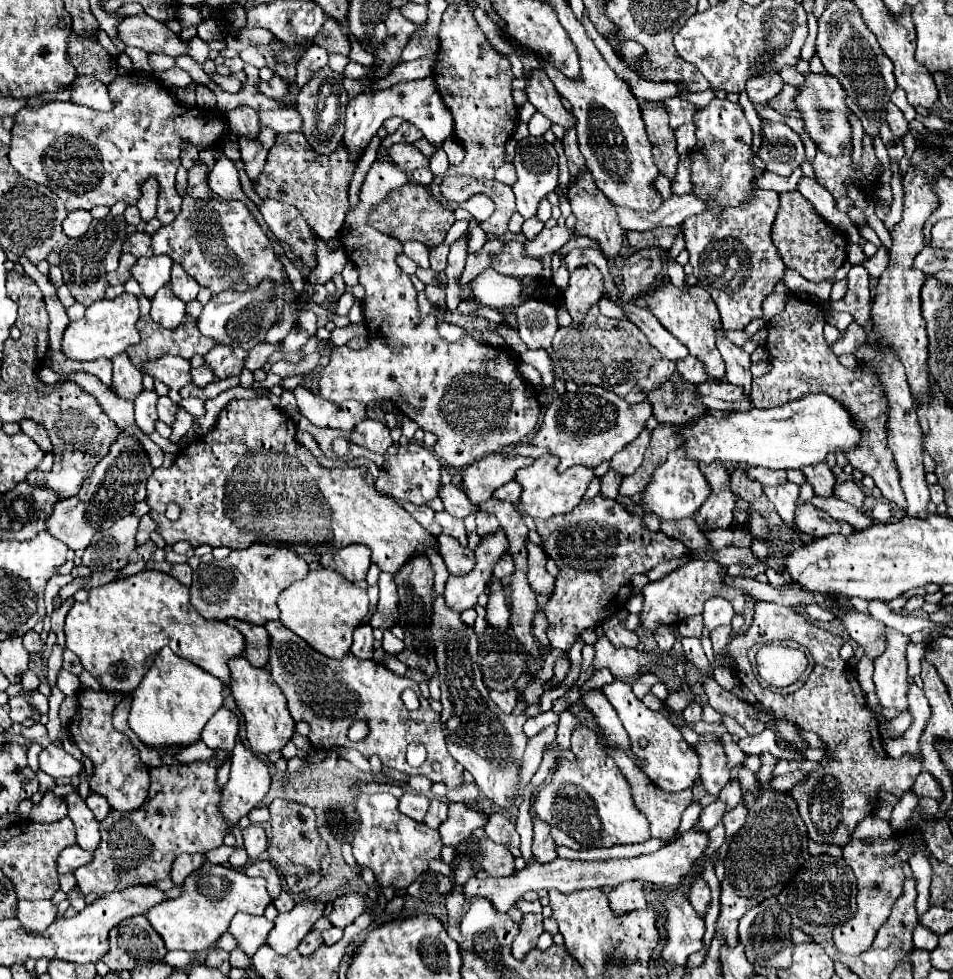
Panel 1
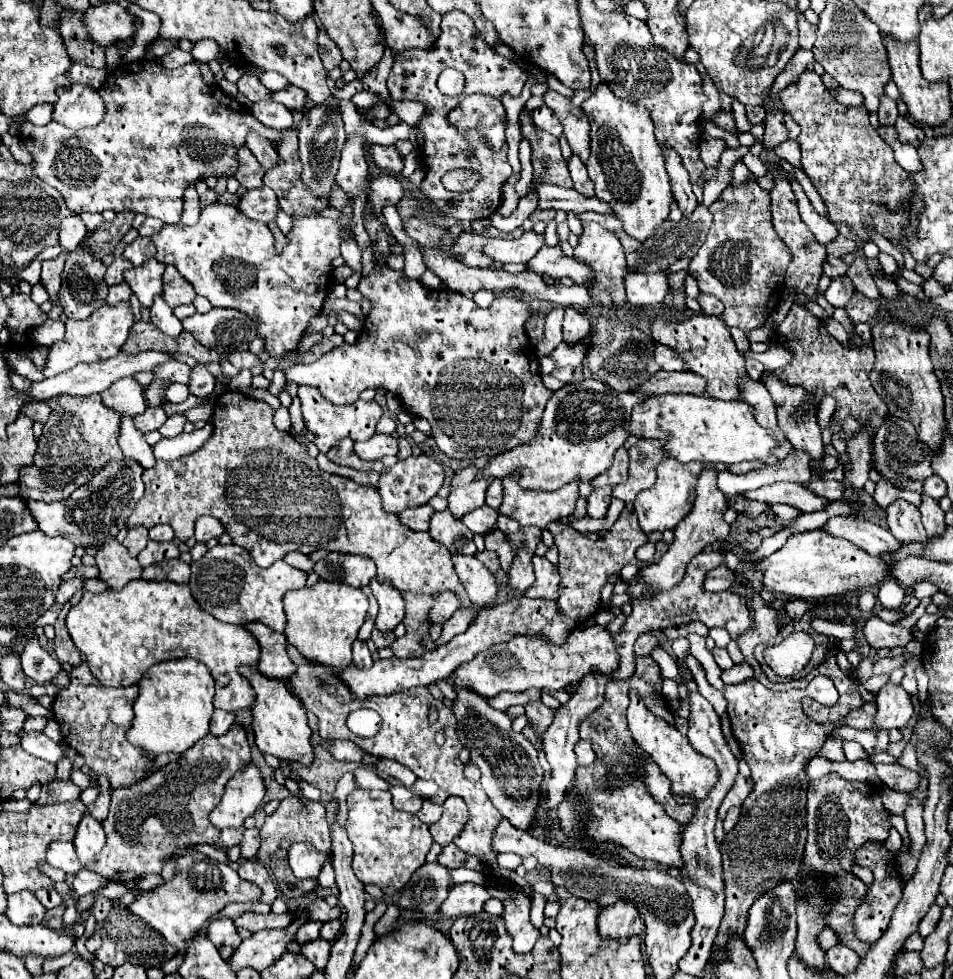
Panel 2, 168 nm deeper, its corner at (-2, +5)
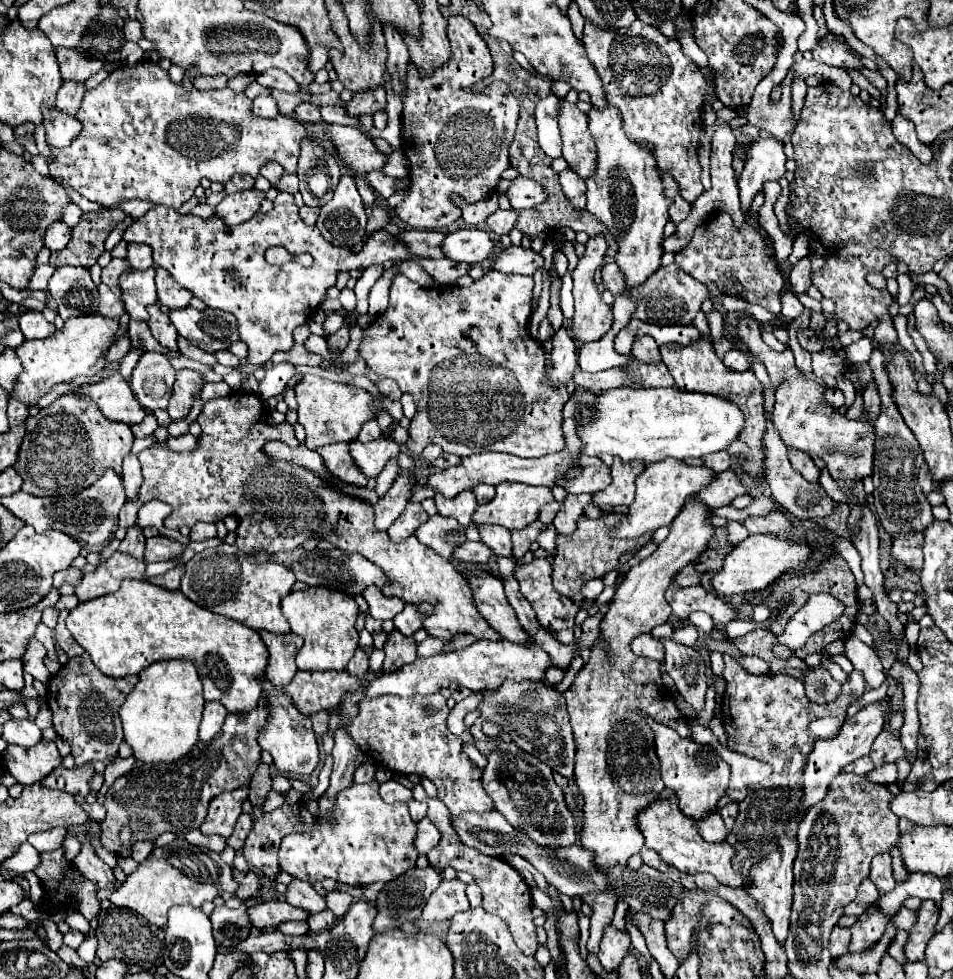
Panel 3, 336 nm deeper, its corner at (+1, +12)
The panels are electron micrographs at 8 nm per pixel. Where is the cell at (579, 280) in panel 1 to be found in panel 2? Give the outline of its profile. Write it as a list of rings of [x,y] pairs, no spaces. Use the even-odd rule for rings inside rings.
[[[573,308],[565,310],[563,320],[563,342],[573,348],[589,334],[589,316],[575,312]]]

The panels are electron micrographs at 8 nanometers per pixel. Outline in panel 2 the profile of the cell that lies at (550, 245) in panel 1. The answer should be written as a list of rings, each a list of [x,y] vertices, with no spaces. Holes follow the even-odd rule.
[[[525,232],[519,240],[515,238],[489,238],[489,242],[481,248],[481,252],[501,264],[509,262],[527,262],[535,252],[545,244],[543,236],[537,236],[535,232]]]

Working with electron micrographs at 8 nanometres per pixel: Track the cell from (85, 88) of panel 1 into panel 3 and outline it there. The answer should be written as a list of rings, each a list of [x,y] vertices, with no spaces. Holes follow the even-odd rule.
[[[44,107],[44,127],[46,139],[54,147],[70,145],[70,141],[82,131],[78,117],[68,117],[68,113],[60,113],[56,107]]]

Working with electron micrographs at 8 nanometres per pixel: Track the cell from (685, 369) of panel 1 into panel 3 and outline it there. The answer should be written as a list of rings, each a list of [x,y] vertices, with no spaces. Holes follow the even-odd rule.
[[[644,335],[640,339],[634,341],[632,345],[632,357],[636,357],[638,361],[662,361],[660,357],[660,351],[656,349],[656,341],[650,337],[650,335]]]

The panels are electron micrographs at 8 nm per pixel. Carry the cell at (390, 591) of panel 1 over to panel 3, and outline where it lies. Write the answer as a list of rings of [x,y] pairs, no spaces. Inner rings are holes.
[[[368,585],[368,589],[364,589],[362,595],[368,601],[368,613],[378,621],[394,619],[406,605],[404,601],[400,601],[396,597],[382,595],[380,587],[376,587],[376,585]]]

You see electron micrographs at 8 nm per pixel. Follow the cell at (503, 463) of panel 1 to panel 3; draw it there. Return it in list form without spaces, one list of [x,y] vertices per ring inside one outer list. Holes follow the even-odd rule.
[[[466,489],[464,493],[458,493],[456,497],[440,497],[440,493],[436,493],[434,501],[436,501],[436,507],[438,507],[440,515],[454,517],[464,527],[468,527],[472,523],[472,513],[478,507],[476,497],[470,489]]]

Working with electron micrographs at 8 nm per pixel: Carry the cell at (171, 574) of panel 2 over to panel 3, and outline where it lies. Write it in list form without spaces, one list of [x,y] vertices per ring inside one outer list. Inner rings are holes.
[[[174,567],[170,571],[166,571],[164,575],[156,575],[156,577],[150,577],[148,581],[154,583],[154,585],[160,585],[160,587],[166,587],[166,589],[172,589],[176,591],[180,587],[180,579],[184,575],[184,567]]]

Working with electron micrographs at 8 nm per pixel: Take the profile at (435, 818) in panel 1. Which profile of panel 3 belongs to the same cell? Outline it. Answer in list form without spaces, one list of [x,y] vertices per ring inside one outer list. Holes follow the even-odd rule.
[[[408,801],[408,807],[410,807],[410,817],[418,823],[426,811],[428,811],[428,805],[426,803],[420,803],[420,801]]]

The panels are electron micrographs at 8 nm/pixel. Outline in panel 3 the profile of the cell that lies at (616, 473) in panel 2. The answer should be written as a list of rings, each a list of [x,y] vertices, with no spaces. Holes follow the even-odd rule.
[[[580,455],[580,465],[582,473],[574,477],[572,481],[560,479],[558,485],[566,487],[568,493],[598,493],[606,489],[612,481],[610,477],[610,467],[600,459],[600,457],[584,457]]]

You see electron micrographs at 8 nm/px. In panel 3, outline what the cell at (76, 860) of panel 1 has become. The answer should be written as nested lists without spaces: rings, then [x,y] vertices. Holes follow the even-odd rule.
[[[50,829],[44,833],[36,833],[32,837],[28,837],[28,843],[36,847],[36,851],[44,853],[44,851],[56,851],[62,847],[66,839],[66,829]]]

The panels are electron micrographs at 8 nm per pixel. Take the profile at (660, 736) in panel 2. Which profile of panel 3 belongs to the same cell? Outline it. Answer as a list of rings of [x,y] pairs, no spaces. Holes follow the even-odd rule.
[[[648,717],[648,725],[654,731],[654,747],[660,759],[662,781],[668,789],[676,793],[682,813],[692,819],[700,819],[708,811],[716,809],[716,803],[726,793],[728,779],[730,779],[730,769],[716,755],[716,749],[712,745],[700,745],[686,737],[680,737],[674,729],[662,723],[656,723],[652,717]]]

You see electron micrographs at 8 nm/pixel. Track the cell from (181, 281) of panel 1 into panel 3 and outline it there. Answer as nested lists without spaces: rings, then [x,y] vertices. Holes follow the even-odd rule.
[[[156,269],[156,289],[158,289],[158,301],[166,305],[168,309],[182,309],[190,305],[192,293],[188,293],[184,287],[180,287],[172,275],[168,275],[164,269]]]

